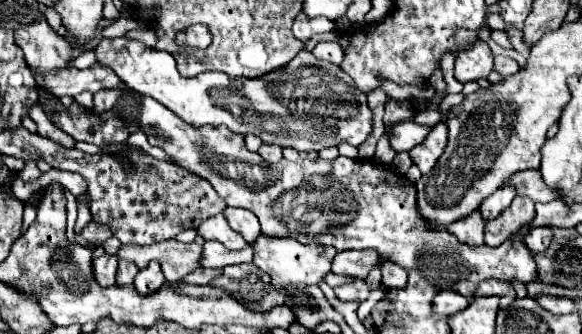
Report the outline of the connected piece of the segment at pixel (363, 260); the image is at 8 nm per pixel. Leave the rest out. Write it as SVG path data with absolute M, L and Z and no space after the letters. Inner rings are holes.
M364 249L364 251L344 251L338 253L332 261L332 271L338 275L350 275L350 277L360 277L366 279L370 269L376 265L378 253L374 249Z

